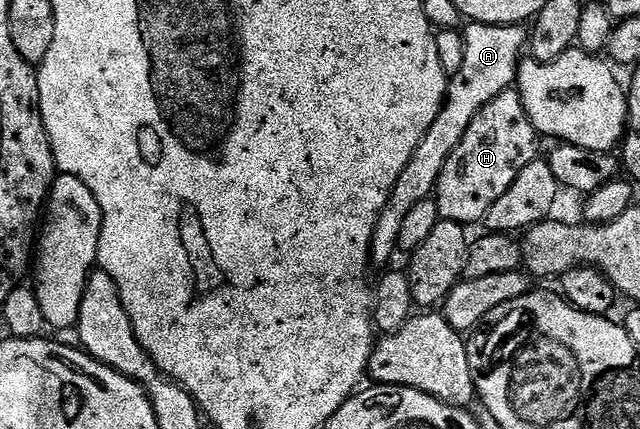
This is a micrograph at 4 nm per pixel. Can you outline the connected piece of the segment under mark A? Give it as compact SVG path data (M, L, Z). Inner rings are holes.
M472 22L465 29L463 27L465 56L462 68L451 75L444 107L438 112L434 124L430 124L430 132L426 132L418 148L414 148L410 164L402 168L402 176L398 176L390 192L390 200L386 200L386 208L382 208L378 216L372 243L368 246L368 257L373 267L388 268L393 265L392 257L400 250L398 236L402 233L402 223L417 204L422 204L422 200L435 195L436 185L442 176L442 168L446 168L450 152L458 148L458 140L462 140L466 128L470 128L470 120L474 120L474 116L478 116L478 112L483 106L490 104L494 96L509 89L517 81L522 55L526 50L524 29L525 27L520 24L487 26L485 22Z

